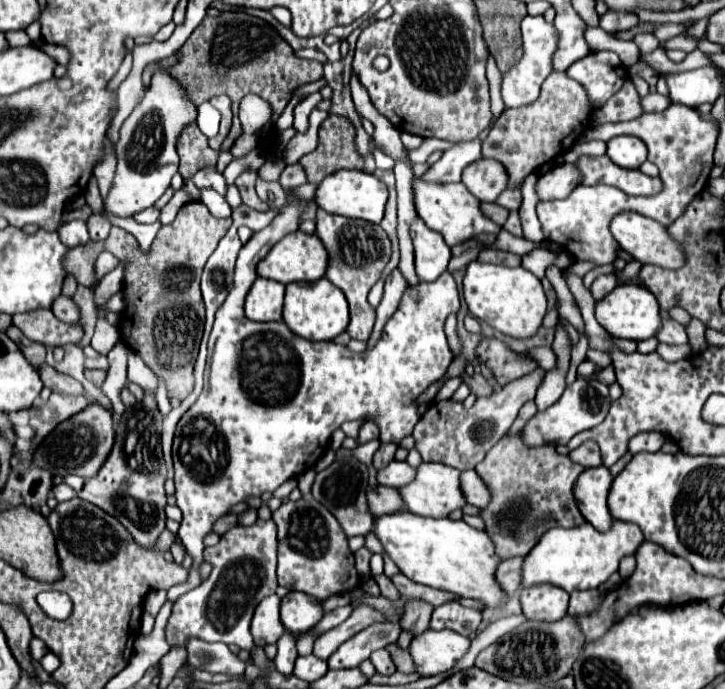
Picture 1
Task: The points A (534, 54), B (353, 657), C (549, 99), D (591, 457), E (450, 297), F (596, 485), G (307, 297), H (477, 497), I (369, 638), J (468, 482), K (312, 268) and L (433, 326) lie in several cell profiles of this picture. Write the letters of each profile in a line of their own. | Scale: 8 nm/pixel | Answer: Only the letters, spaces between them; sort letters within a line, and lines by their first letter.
A
B I
C
D
E L
F
G
H J
K

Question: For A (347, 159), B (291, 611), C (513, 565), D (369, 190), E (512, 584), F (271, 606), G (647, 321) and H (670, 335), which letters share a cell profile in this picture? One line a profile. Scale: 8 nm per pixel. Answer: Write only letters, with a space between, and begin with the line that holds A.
A
B
C E
D
F
G
H

